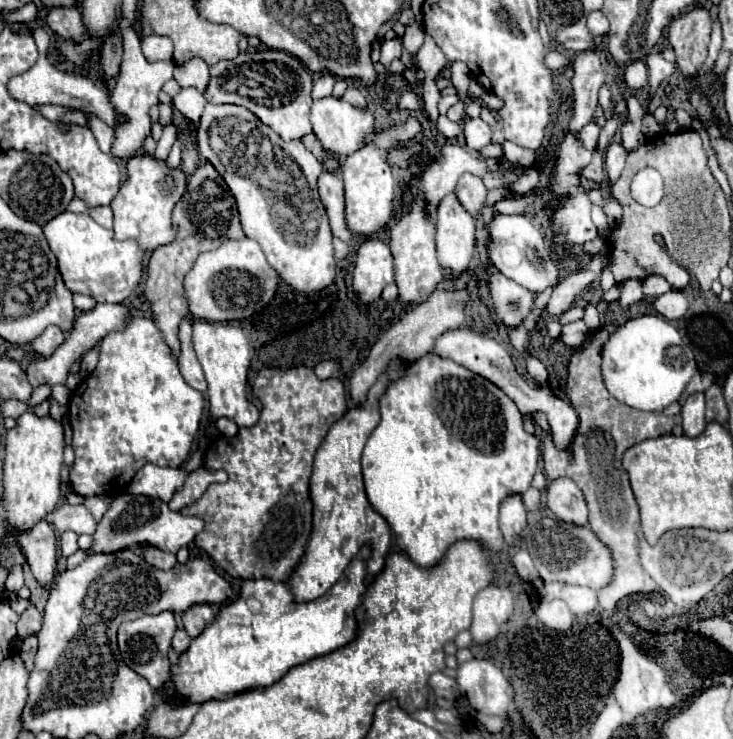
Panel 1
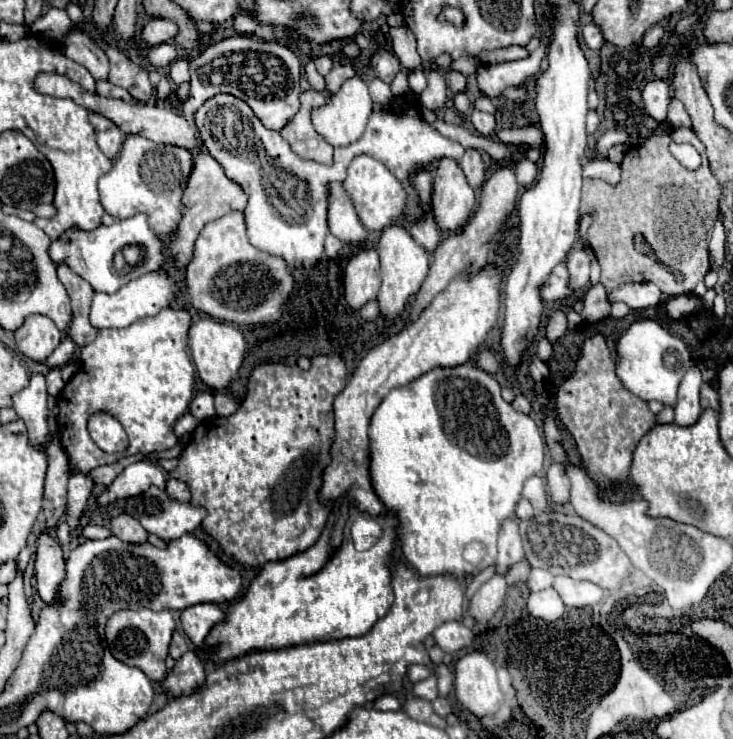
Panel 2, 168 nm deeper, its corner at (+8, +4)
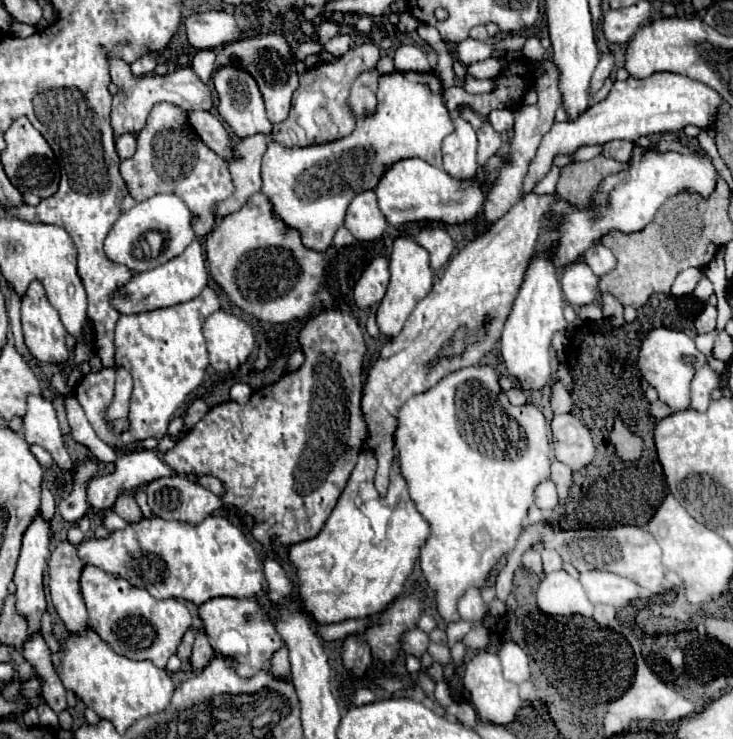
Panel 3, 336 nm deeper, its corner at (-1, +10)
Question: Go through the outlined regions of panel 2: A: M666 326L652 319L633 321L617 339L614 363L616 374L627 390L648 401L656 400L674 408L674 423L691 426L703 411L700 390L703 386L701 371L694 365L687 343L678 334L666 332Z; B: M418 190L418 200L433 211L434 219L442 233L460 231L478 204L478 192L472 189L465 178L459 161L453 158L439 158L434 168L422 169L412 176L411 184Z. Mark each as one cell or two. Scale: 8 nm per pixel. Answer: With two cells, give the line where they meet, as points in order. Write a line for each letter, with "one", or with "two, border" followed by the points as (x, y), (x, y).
A: two, border (693, 364), (681, 377), (676, 392), (674, 408)
B: two, border (432, 168), (432, 191), (430, 193), (429, 207)

